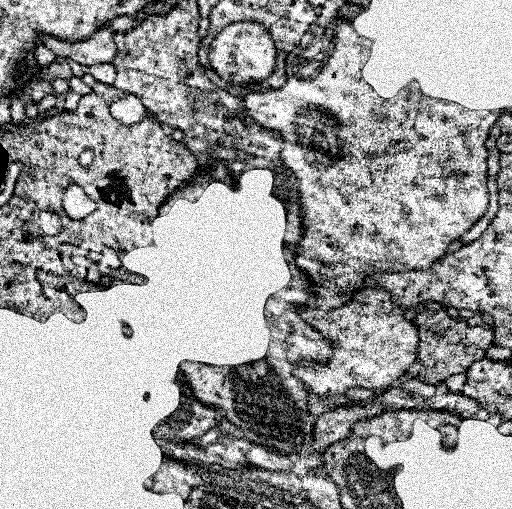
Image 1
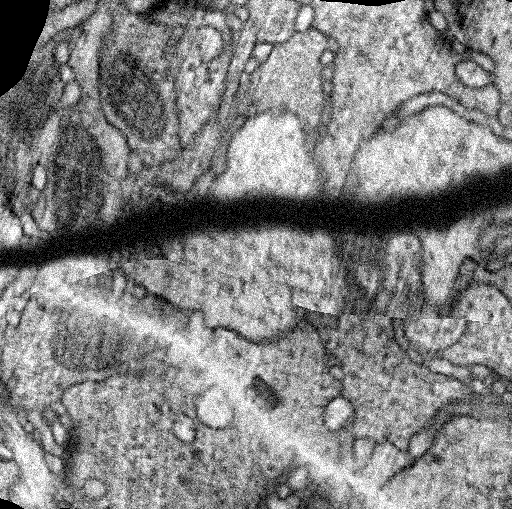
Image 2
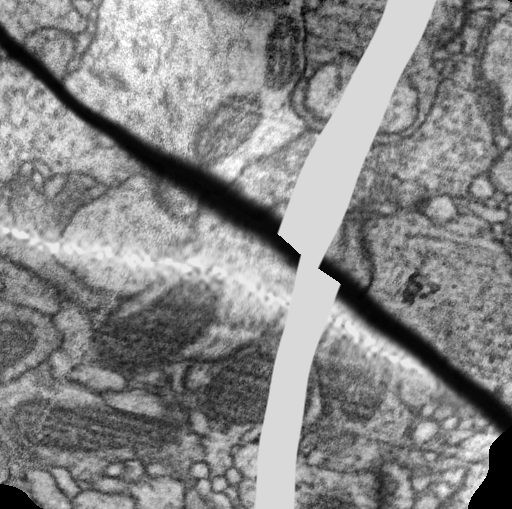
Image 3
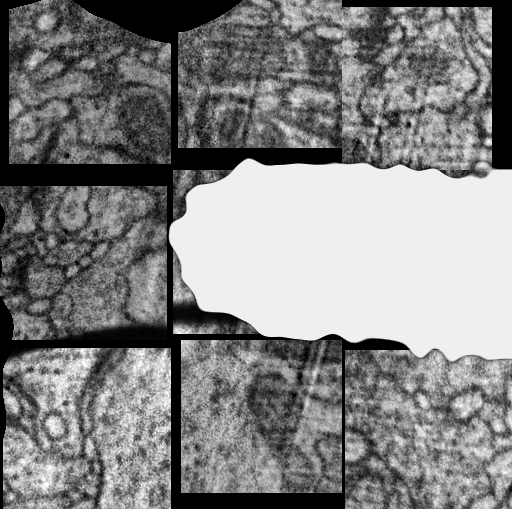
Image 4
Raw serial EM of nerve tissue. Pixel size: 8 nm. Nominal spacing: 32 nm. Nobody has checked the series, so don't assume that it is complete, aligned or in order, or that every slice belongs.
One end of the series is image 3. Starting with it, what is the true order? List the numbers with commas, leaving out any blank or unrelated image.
3, 1, 2, 4

